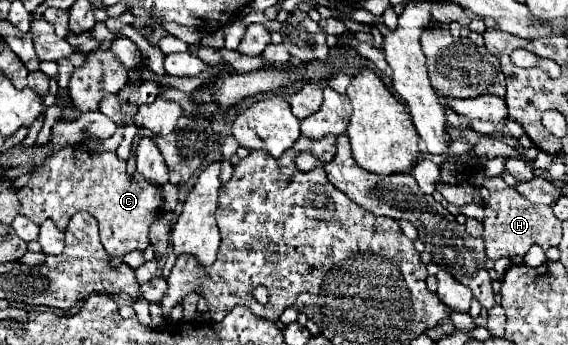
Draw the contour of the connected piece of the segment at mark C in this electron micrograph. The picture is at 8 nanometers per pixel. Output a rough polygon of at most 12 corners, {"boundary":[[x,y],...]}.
{"boundary":[[114,152],[48,156],[22,214],[62,230],[78,210],[110,256],[146,250],[160,186]]}

